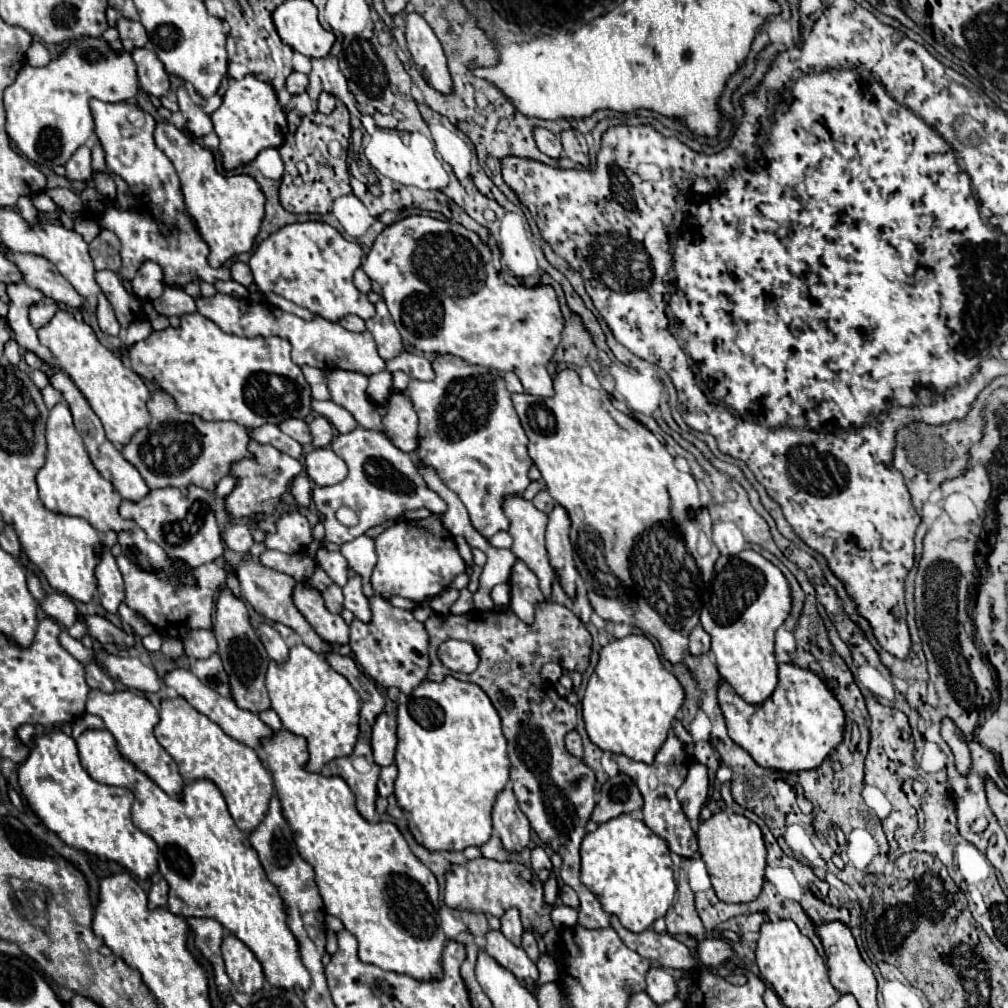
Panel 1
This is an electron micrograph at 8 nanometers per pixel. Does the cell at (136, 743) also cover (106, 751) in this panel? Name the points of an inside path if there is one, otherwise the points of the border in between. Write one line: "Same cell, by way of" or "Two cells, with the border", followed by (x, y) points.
Two cells, with the border (104, 728), (114, 736), (116, 749), (118, 749), (120, 755), (126, 761), (130, 761), (136, 769), (142, 771), (144, 775), (147, 775), (164, 791)

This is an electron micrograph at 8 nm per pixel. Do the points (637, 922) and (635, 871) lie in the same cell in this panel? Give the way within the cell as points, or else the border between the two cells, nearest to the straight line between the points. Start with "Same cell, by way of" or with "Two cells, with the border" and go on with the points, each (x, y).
Same cell, by way of (636, 922), (636, 896)

